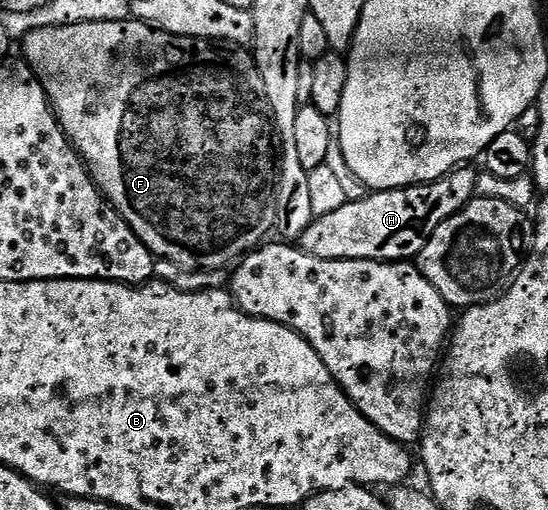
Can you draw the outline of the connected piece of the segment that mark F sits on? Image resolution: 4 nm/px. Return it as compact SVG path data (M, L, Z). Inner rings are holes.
M133 17L120 21L88 21L76 25L45 27L25 32L20 42L21 58L31 67L46 91L58 123L70 138L74 150L82 156L87 171L94 178L94 184L124 217L126 224L134 230L136 237L140 237L155 260L167 259L186 271L226 269L263 246L267 238L265 235L275 230L278 221L276 205L280 178L280 143L278 131L274 128L274 114L268 105L268 93L264 93L264 80L261 79L260 69L249 50L237 45L219 45L209 39L170 35Z

